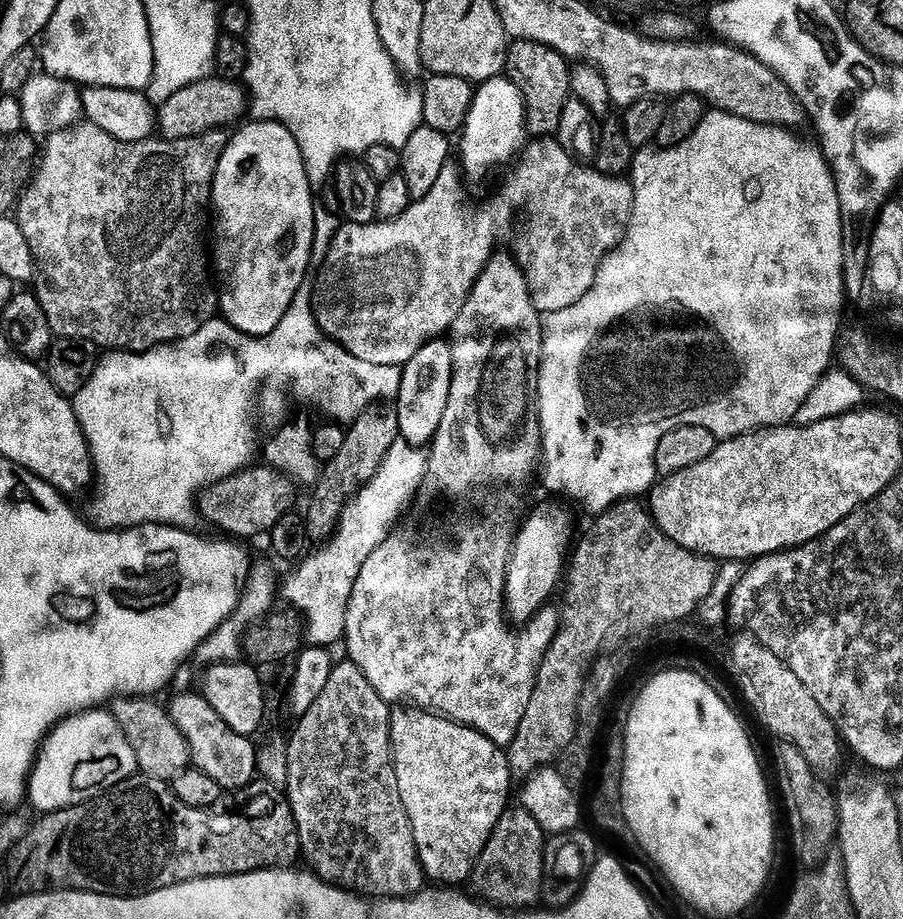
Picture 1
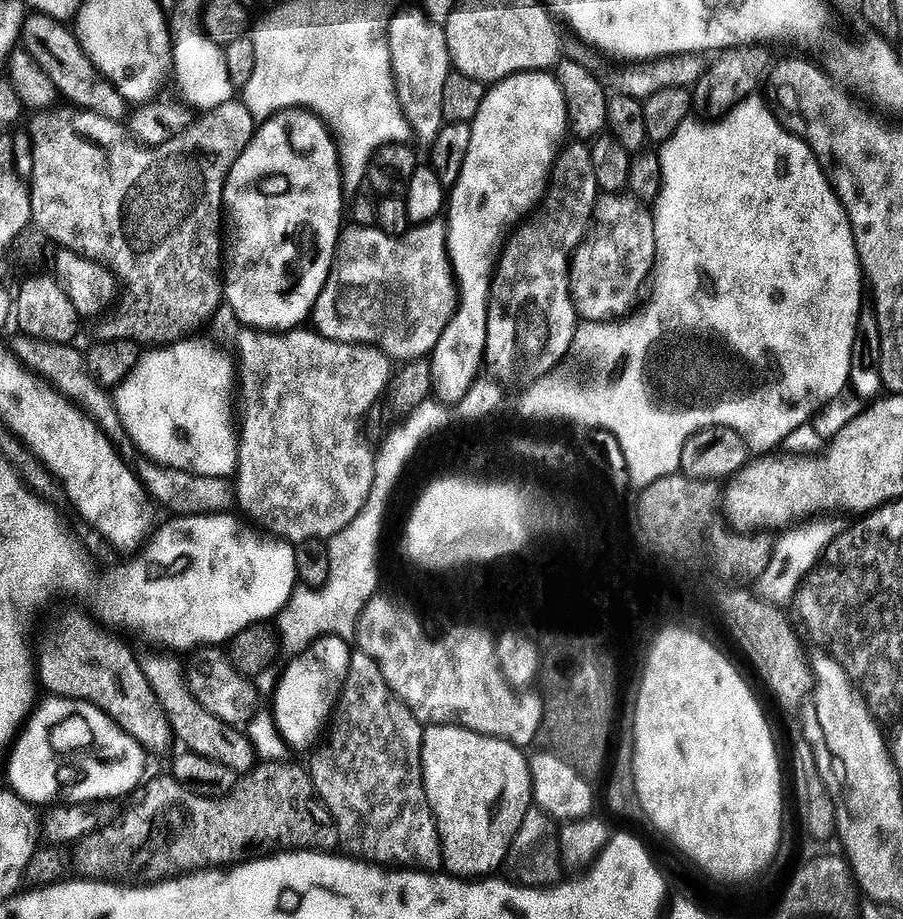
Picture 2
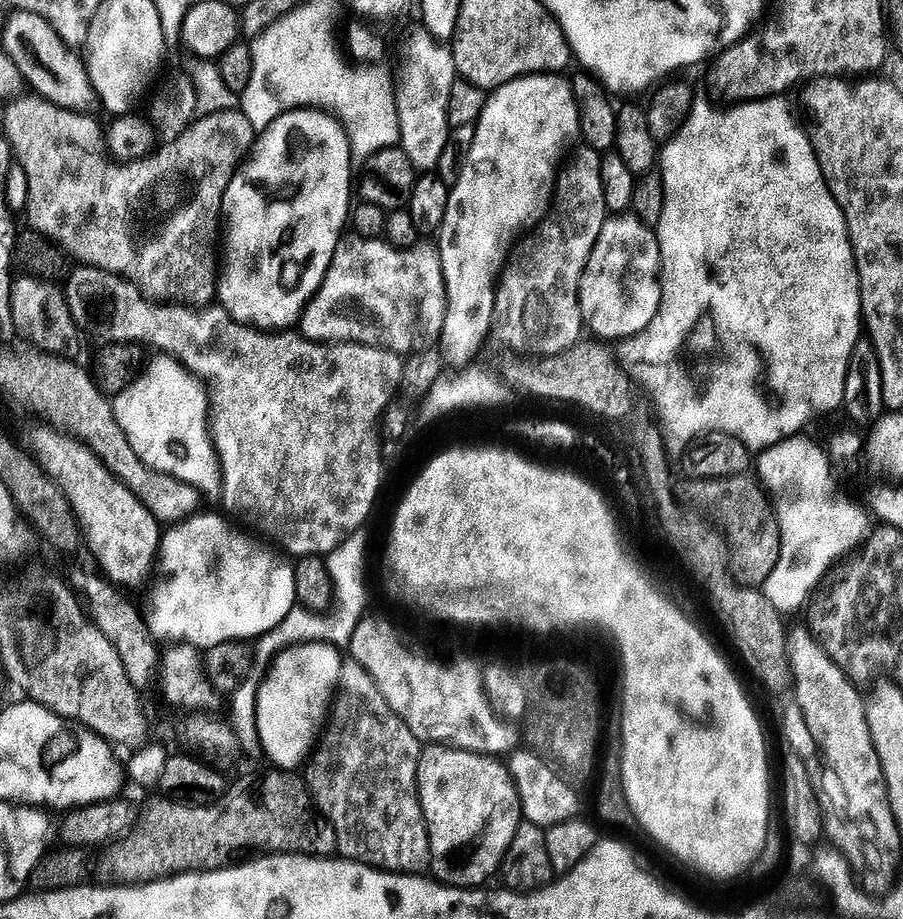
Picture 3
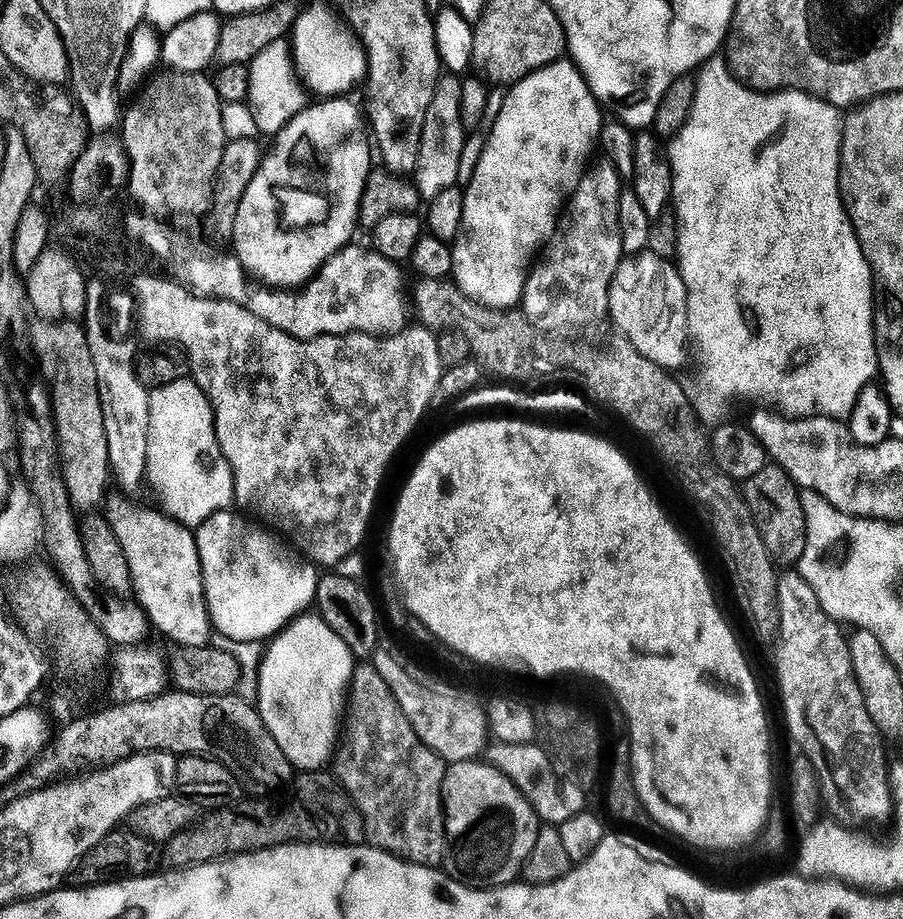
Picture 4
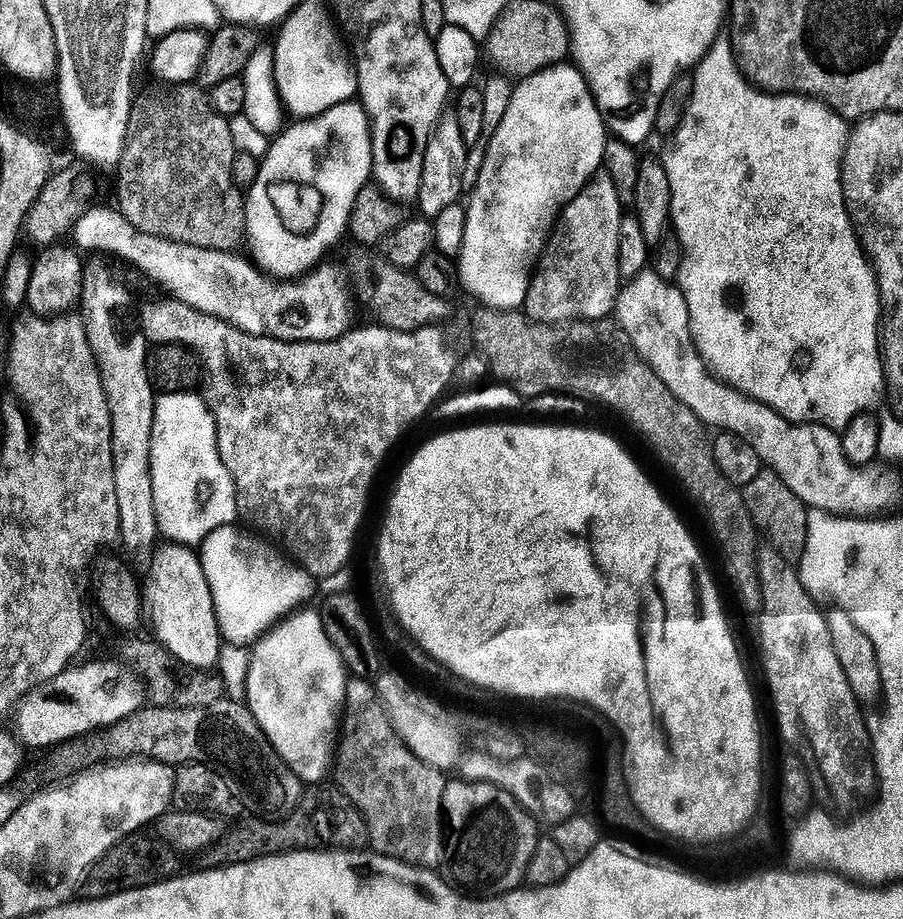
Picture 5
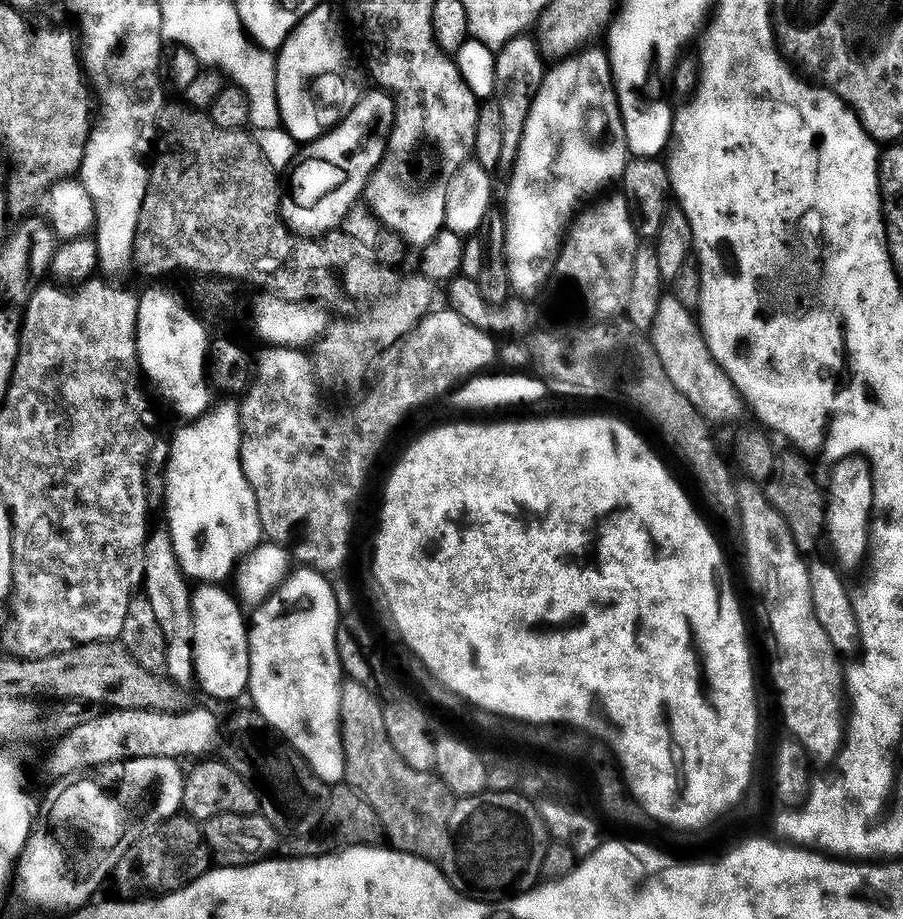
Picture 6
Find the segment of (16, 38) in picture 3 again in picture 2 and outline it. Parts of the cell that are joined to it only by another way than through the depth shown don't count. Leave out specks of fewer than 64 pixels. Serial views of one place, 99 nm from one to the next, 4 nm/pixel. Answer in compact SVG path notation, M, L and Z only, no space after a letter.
M32 14L27 17L22 31L23 51L29 53L36 65L50 78L57 93L71 105L93 112L102 118L123 121L129 115L130 105L112 83L101 74L87 54L80 48L73 31L46 15Z

